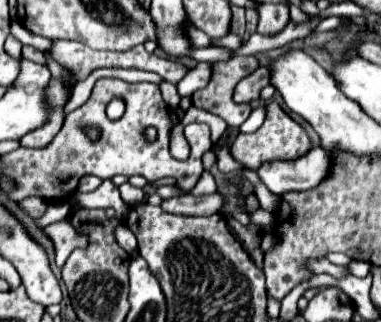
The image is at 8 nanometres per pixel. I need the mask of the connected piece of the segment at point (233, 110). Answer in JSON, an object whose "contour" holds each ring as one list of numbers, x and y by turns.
{"contour":[[234,56,228,62,214,62,212,66,214,70,208,86,192,95,192,104,212,114,218,114,226,120,228,126,240,126,252,112,252,106,236,104,232,100,234,88,240,78,252,74,252,70,256,70,260,64,254,56]]}

